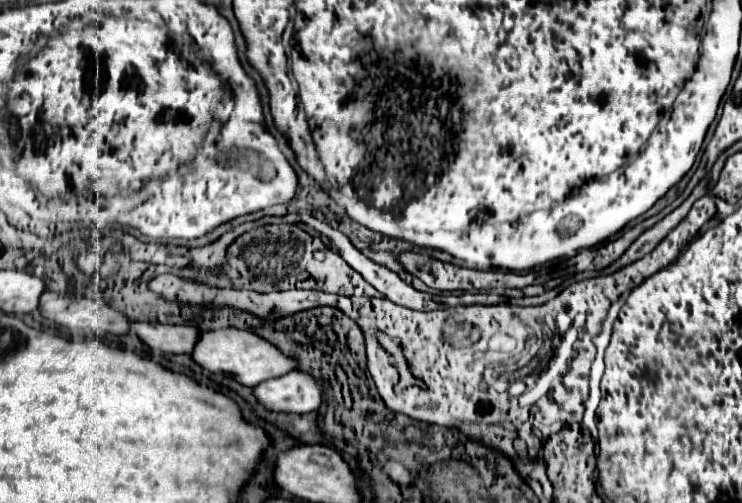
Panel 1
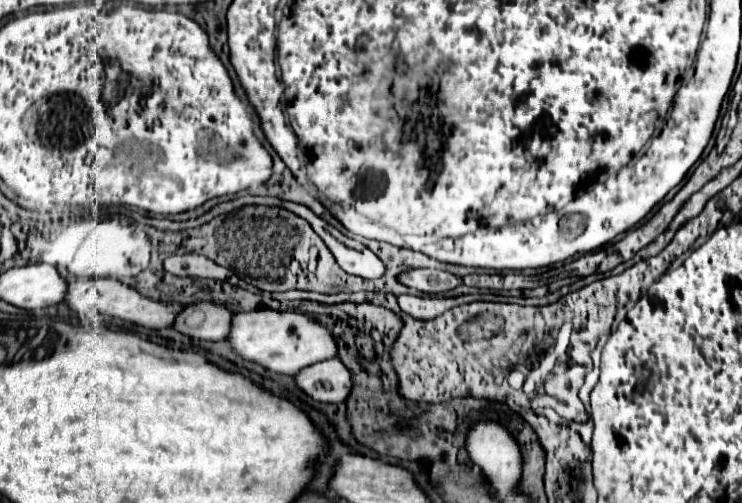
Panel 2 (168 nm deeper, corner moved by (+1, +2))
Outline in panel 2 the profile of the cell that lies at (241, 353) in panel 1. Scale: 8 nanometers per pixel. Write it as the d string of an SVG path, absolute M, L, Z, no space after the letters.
M257 309L249 313L237 313L233 315L231 331L225 337L225 341L229 343L231 351L241 359L281 375L293 375L303 367L331 359L337 353L337 347L329 329L325 329L315 319L295 311L279 313L269 309Z

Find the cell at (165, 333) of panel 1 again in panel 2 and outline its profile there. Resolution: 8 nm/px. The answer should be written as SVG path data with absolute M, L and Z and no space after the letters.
M215 303L189 305L177 313L173 327L191 339L223 341L229 333L231 313Z

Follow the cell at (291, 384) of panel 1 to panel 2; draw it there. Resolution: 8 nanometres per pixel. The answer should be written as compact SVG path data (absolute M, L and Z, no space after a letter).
M333 357L301 369L295 375L295 385L321 403L343 403L351 389L351 375L345 365Z

